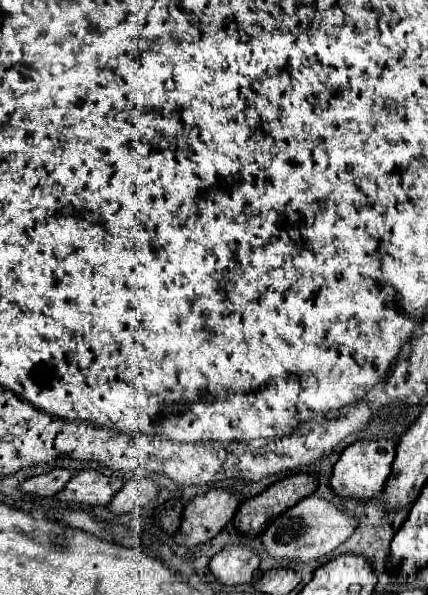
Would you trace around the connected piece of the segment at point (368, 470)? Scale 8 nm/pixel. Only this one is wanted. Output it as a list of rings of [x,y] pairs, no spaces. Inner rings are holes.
[[[361,440],[353,446],[347,446],[333,466],[333,476],[329,480],[329,488],[341,496],[341,498],[353,498],[359,502],[365,502],[369,498],[375,498],[383,492],[385,480],[389,478],[393,456],[395,456],[395,440]]]

